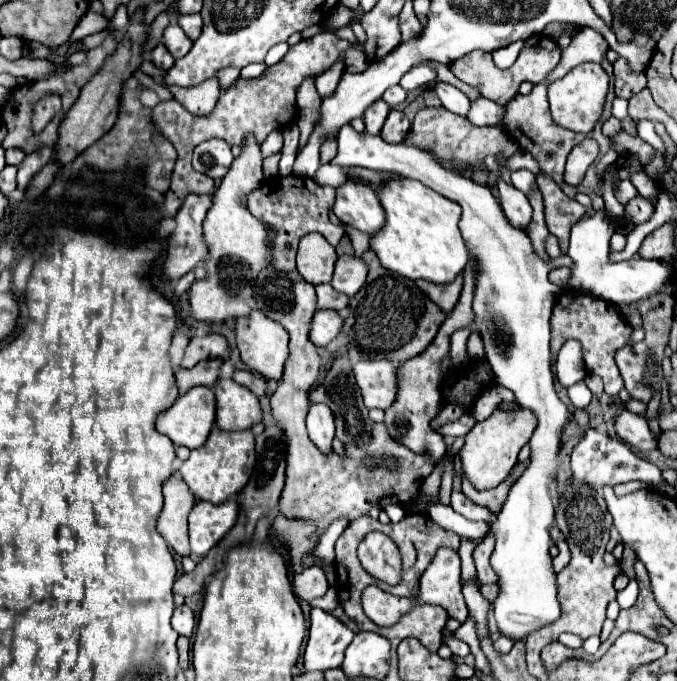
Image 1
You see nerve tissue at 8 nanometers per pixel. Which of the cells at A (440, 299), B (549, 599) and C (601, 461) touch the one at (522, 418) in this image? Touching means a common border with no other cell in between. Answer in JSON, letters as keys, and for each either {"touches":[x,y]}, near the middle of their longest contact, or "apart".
{"A":"apart","B":{"touches":[535,420]},"C":"apart"}

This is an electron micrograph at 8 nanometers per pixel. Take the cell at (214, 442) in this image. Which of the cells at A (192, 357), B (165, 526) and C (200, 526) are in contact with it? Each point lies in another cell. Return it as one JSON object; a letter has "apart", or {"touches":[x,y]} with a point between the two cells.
{"A":"apart","B":{"touches":[186,485]},"C":{"touches":[216,503]}}

